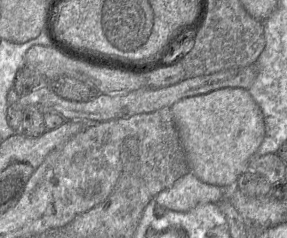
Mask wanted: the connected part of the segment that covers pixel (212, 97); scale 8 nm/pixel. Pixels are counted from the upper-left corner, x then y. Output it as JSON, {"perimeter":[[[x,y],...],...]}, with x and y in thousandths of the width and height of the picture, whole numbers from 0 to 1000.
{"perimeter":[[[774,370],[760,374],[718,395],[669,403],[638,412],[613,433],[606,433],[596,450],[596,471],[606,496],[606,513],[624,563],[624,584],[648,651],[648,668],[659,697],[659,718],[666,718],[690,752],[704,765],[756,777],[770,786],[819,786],[819,769],[850,723],[868,710],[868,685],[875,668],[889,655],[902,613],[909,609],[920,571],[923,571],[923,521],[916,479],[909,458],[868,391],[864,374],[843,370]]]}

